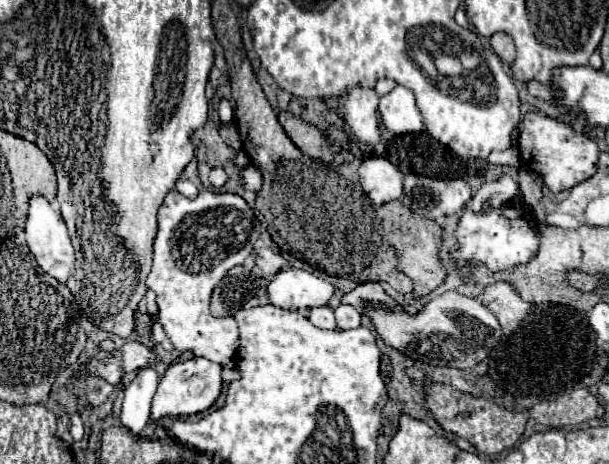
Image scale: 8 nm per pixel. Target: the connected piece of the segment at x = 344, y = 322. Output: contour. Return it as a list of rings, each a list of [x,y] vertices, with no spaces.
[[[338,305],[334,309],[336,313],[336,323],[338,323],[338,329],[354,329],[354,327],[360,327],[360,313],[350,307],[350,305]]]

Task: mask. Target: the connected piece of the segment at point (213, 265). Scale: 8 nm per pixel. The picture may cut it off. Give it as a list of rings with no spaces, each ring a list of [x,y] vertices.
[[[178,191],[168,193],[158,211],[154,265],[146,285],[156,293],[158,321],[178,351],[190,351],[222,367],[234,361],[240,345],[234,317],[214,319],[208,305],[216,283],[254,251],[258,237],[260,221],[238,195],[200,191],[196,199],[188,199]]]

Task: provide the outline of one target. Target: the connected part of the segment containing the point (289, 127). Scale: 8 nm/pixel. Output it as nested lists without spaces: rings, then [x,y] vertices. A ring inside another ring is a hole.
[[[278,113],[278,121],[284,127],[286,135],[292,139],[292,143],[308,157],[328,163],[334,153],[328,149],[328,139],[320,135],[322,131],[310,123],[304,123],[302,119],[290,115],[290,113]],[[322,137],[322,141],[320,141]]]

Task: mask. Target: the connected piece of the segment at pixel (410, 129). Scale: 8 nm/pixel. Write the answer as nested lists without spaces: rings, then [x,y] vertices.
[[[396,85],[388,95],[380,99],[378,113],[386,129],[394,135],[418,133],[424,129],[414,93],[402,85]]]

